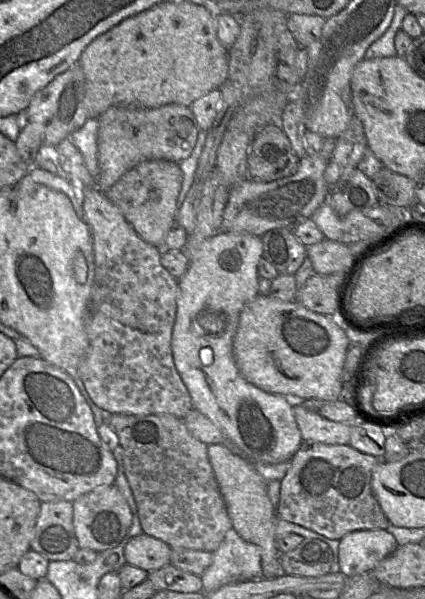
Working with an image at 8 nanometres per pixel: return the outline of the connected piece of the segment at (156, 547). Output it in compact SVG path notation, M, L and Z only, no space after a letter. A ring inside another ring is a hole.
M145 533L131 538L124 548L126 563L147 572L170 564L170 555L170 546Z

